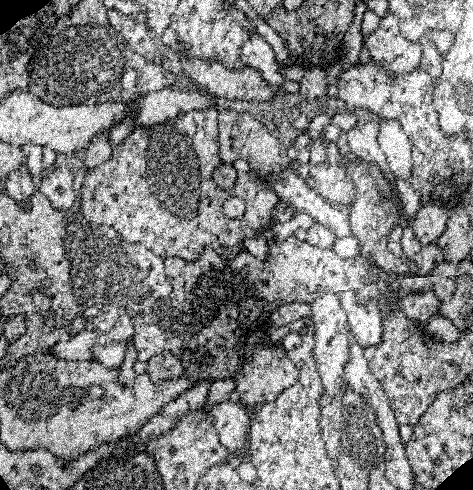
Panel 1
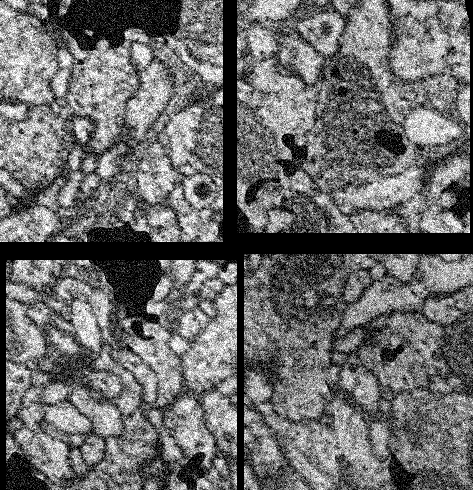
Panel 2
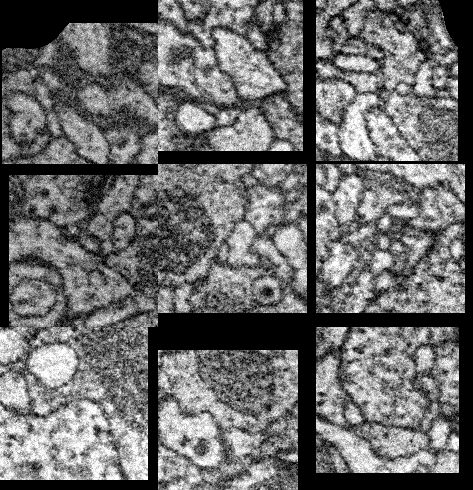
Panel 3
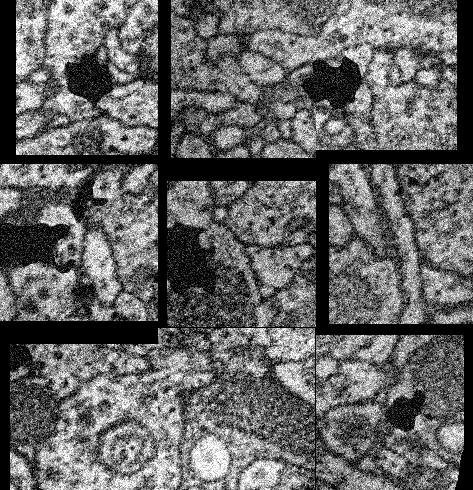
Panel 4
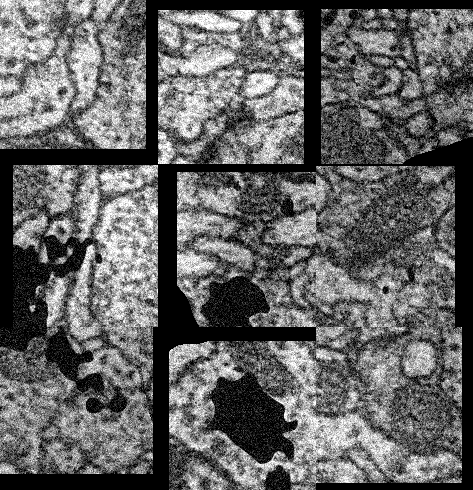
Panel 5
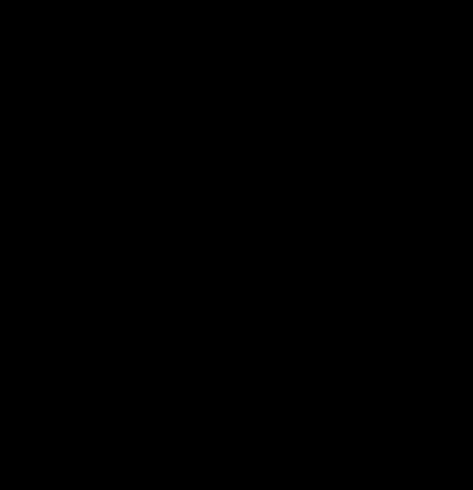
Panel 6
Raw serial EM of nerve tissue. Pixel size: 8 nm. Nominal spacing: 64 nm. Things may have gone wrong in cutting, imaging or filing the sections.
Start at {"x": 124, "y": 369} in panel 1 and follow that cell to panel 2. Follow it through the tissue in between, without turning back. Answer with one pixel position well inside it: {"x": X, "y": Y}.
{"x": 400, "y": 258}

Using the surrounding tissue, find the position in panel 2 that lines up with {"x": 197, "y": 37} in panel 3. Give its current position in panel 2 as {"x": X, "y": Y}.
{"x": 231, "y": 473}

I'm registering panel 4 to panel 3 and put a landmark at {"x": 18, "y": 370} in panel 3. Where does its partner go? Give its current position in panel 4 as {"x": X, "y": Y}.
{"x": 189, "y": 489}

